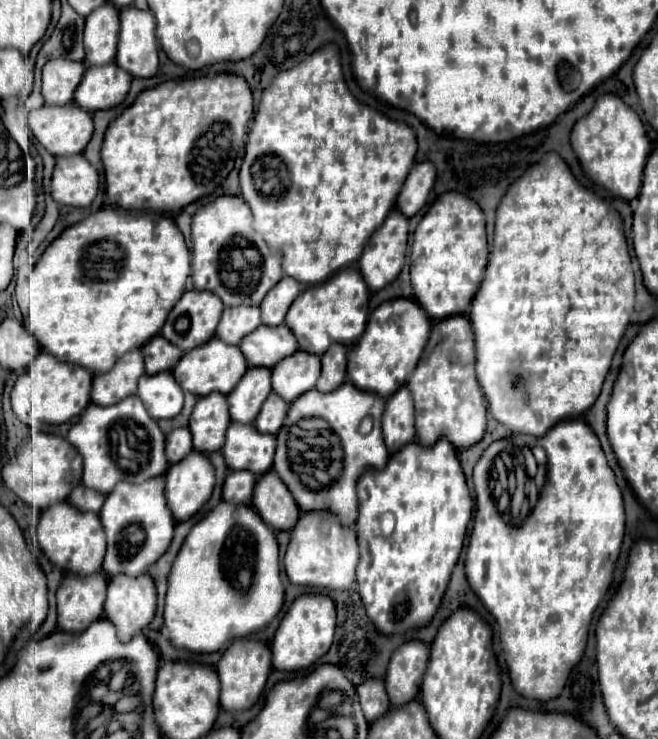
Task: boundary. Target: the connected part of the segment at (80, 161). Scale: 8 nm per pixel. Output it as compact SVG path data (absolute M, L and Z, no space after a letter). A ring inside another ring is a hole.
M59 156L51 176L51 196L57 204L89 206L97 196L99 174L95 166L83 156Z

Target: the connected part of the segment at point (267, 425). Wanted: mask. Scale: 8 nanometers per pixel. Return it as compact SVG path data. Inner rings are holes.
M271 392L267 396L267 402L263 404L263 410L255 418L255 428L261 434L277 434L279 426L283 426L283 418L287 414L287 402L279 398L279 394Z

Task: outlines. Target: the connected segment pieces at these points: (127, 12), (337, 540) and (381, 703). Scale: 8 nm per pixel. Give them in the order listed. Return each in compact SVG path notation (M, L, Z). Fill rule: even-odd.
M137 6L121 8L121 34L115 62L135 78L157 74L155 16L149 10L139 10Z
M301 512L283 558L285 572L293 584L321 586L331 590L347 590L355 582L355 568L359 564L357 532L353 526L341 524L333 512Z
M377 678L363 680L357 686L357 694L359 694L359 702L361 702L361 708L363 708L363 714L365 714L367 722L377 720L391 706L391 702L387 698L387 692L385 692L385 682L383 680L377 680Z

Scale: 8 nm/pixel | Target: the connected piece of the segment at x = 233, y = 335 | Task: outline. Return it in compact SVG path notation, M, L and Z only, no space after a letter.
M233 306L225 308L221 322L217 326L217 338L227 344L237 344L245 334L255 330L261 324L259 306Z

